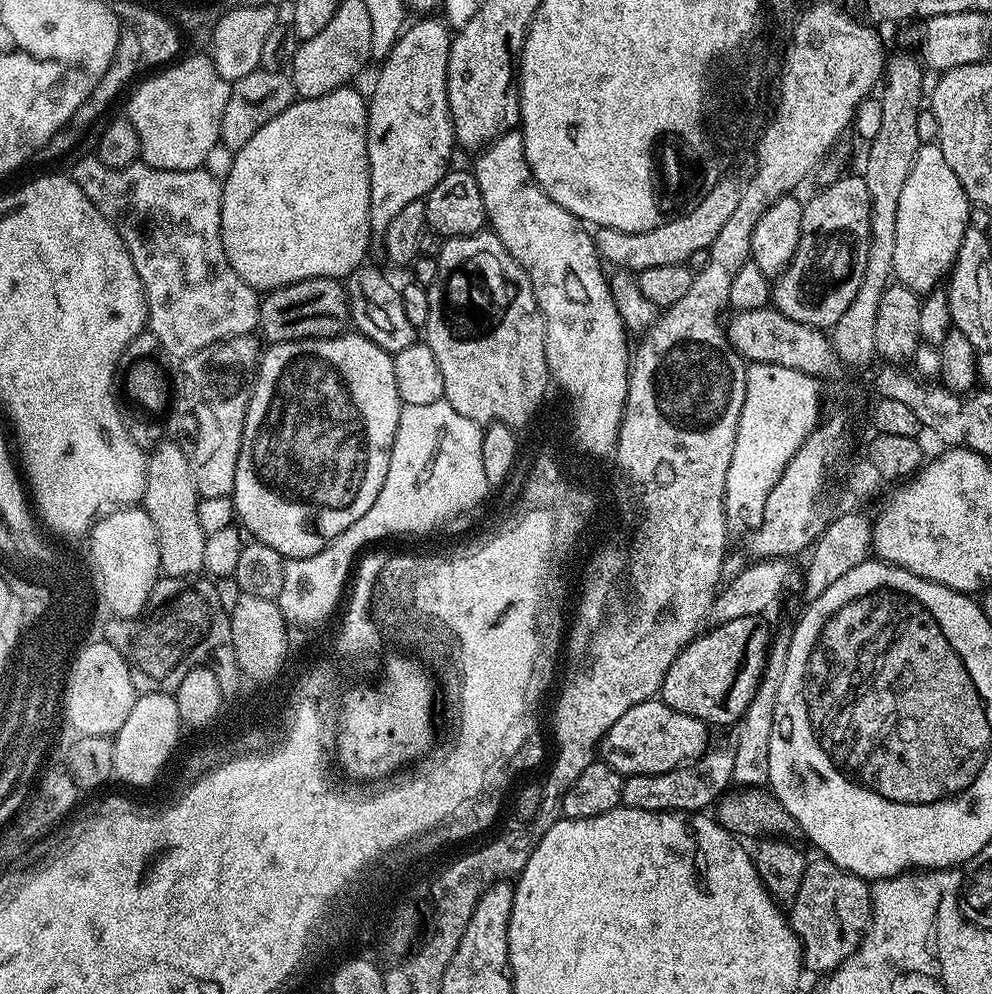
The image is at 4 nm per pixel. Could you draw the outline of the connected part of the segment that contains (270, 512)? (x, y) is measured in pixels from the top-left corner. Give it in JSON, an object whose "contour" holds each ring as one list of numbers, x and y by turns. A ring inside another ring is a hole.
{"contour":[[345,330,338,336,327,336,317,340,269,343,267,347,260,353,244,414,242,442,238,450,238,466,234,470,234,490,231,495,232,504,236,508,235,519,241,520,239,523,243,531,251,539,261,540,266,546,274,546,274,550,278,550,280,556,289,560,310,558,318,554,318,550,326,547,338,534,342,534,346,526,358,522,358,518,362,518,362,514,366,514,366,510,374,506,374,498,378,498,378,490,382,490,382,482,386,482,386,470,390,466,390,454,402,407,398,382,394,382,393,353,382,350,377,344,370,342,370,338,361,336,355,330]]}

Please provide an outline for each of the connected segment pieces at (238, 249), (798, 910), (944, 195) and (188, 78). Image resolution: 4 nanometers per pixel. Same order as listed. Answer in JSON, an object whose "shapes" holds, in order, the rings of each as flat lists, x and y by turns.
{"shapes":[[[345,86,334,90,330,94,326,94,322,98,310,98,309,100,297,99,286,110,282,110,282,114,278,114,278,118,274,118,270,122,266,122,266,126,262,126,262,130,258,130,258,134,254,134,254,138,250,138,250,142,246,142,246,146,238,149,232,158,230,166,230,174,222,182,222,218,220,219,220,233,222,234,222,250,226,254,226,258,230,262,232,269,238,274,238,278,242,278,242,282,246,282,250,287,255,288,257,293,267,294,273,288,281,288,287,284,294,282,302,282,309,280,315,276,330,276,333,278,347,278,355,268,361,267,365,263,364,255,368,252,368,243,374,239,374,233,370,226,370,166,368,165,368,100,360,92,355,92,355,87]],[[827,858,809,859,804,866,802,886,798,886,798,894,791,900,790,923,800,940,802,964,805,969,819,974,827,974,850,954,854,954,864,939,868,923,872,921,872,889,869,881,861,876,850,874,844,868,832,863]],[[921,143,898,198,898,239,892,263,895,279,918,294,927,294,937,287,956,262,958,246,962,246,964,232,970,226,969,209,970,201,962,190,962,182,950,170,939,143]],[[207,55,186,56,131,89,126,115,138,130,140,160,152,168,175,172,203,168,206,154,220,143,222,110,226,110,231,83,214,70]]]}

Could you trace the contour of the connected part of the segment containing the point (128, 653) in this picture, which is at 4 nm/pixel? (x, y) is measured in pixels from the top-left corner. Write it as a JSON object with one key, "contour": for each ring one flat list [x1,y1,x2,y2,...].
{"contour":[[161,575,156,585,150,590,150,598,146,606,136,616,113,618,108,622,107,644,114,646,118,654,132,669,132,685,137,693,167,692,175,693,178,682,191,668,197,667,196,655,207,644,231,645,232,622,230,612,223,608,218,600,218,593,213,581,199,576,165,576]]}

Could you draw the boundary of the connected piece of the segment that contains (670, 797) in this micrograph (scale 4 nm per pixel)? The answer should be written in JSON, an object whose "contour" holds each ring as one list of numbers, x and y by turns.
{"contour":[[711,747,696,761,654,775,627,777,623,786,621,803,632,809,651,812,676,811,697,813,711,807,723,795,733,781,735,756,733,749]]}

